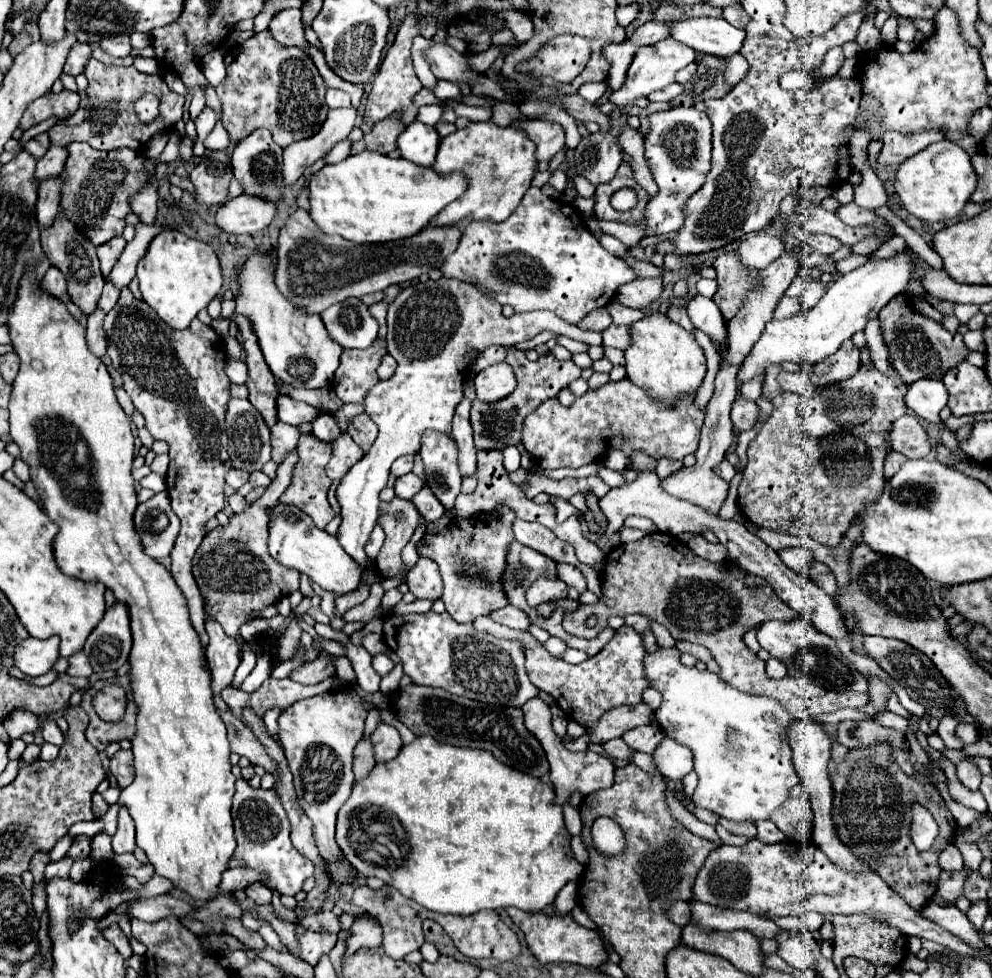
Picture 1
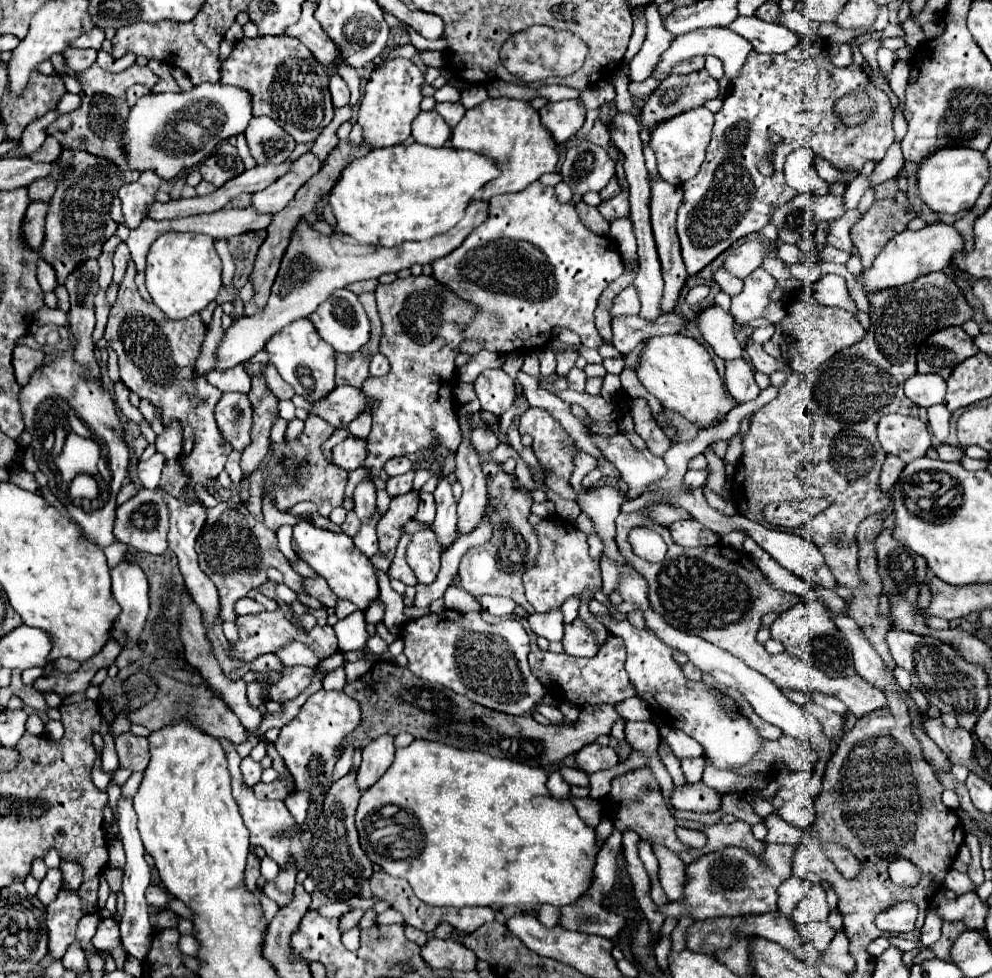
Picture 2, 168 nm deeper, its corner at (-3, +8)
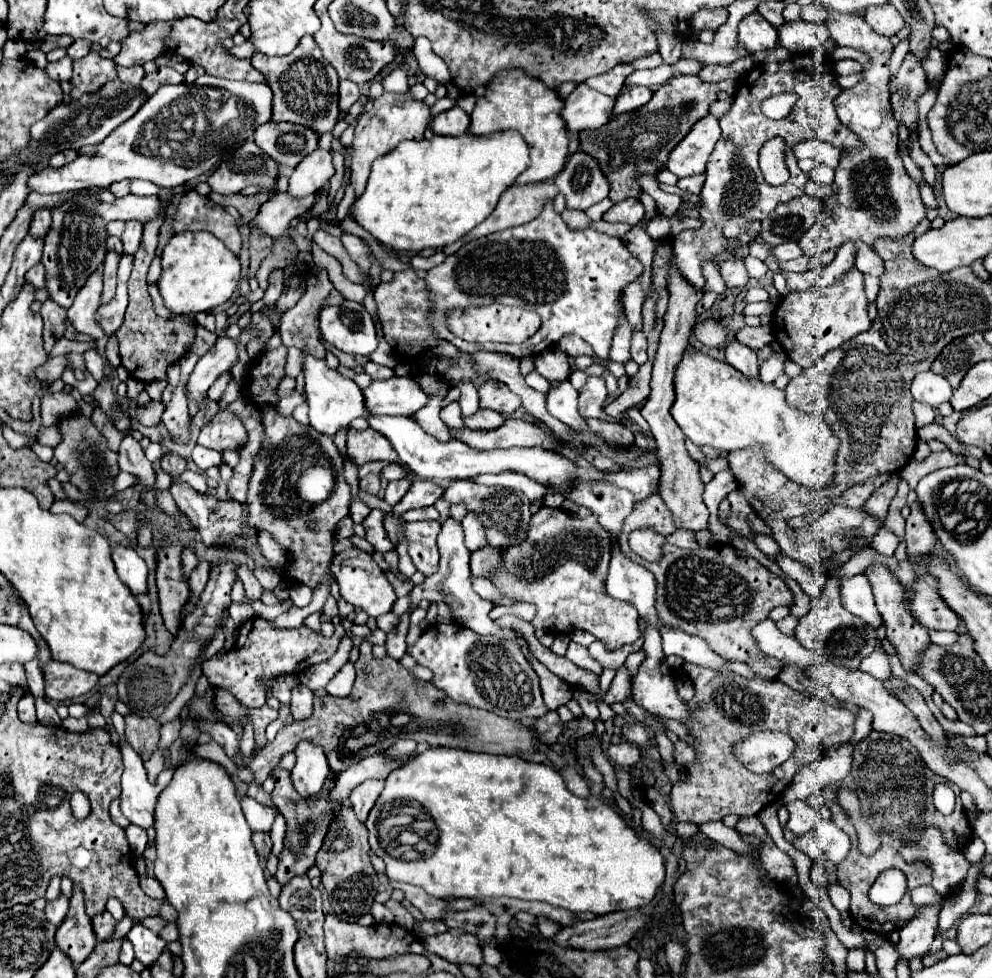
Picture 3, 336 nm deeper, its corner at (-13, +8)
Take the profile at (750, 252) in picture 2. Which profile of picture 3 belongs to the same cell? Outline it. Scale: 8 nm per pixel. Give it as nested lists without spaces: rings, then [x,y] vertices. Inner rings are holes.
[[[734,255],[734,257],[728,257],[726,261],[722,261],[720,275],[730,289],[732,287],[746,287],[750,281],[750,275],[744,267],[744,259],[740,255]]]

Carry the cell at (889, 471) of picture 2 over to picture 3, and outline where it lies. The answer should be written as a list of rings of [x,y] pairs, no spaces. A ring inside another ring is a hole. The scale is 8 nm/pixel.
[[[894,473],[886,483],[882,483],[878,489],[874,489],[874,493],[868,497],[868,501],[864,503],[864,509],[868,513],[872,513],[874,517],[878,519],[884,519],[886,517],[886,511],[888,511],[888,505],[892,501],[892,497],[896,495],[898,491],[898,483],[900,483],[900,475]]]

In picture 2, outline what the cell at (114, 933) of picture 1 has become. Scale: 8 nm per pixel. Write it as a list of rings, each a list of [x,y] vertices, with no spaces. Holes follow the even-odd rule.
[[[100,917],[100,923],[96,927],[96,935],[92,937],[92,943],[98,951],[110,951],[122,943],[120,929],[110,917]]]

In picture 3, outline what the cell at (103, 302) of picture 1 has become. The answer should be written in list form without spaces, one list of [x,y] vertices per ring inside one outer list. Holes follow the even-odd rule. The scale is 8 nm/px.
[[[128,221],[126,223],[126,231],[122,233],[122,245],[124,245],[124,253],[122,255],[134,255],[140,247],[142,241],[142,231],[144,225],[140,225],[140,221]]]

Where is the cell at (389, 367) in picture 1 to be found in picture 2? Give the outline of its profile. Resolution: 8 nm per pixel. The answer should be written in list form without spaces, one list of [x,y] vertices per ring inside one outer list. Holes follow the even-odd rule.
[[[376,353],[376,357],[370,359],[370,375],[382,377],[382,375],[386,375],[388,371],[390,371],[390,365],[388,365],[386,357],[384,357],[382,353]]]

